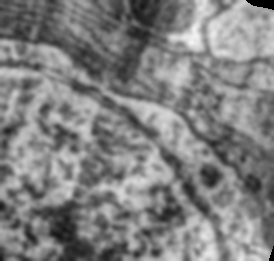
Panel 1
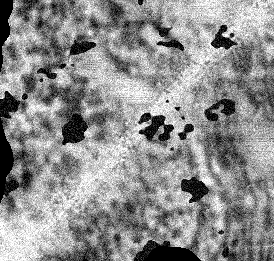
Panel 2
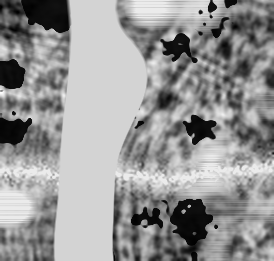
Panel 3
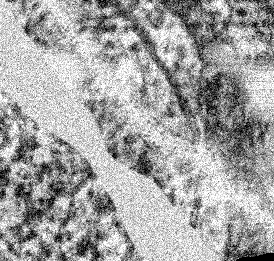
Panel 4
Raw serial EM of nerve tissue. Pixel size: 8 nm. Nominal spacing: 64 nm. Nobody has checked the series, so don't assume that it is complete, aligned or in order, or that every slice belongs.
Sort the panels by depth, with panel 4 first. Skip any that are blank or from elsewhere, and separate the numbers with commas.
4, 2, 3, 1

